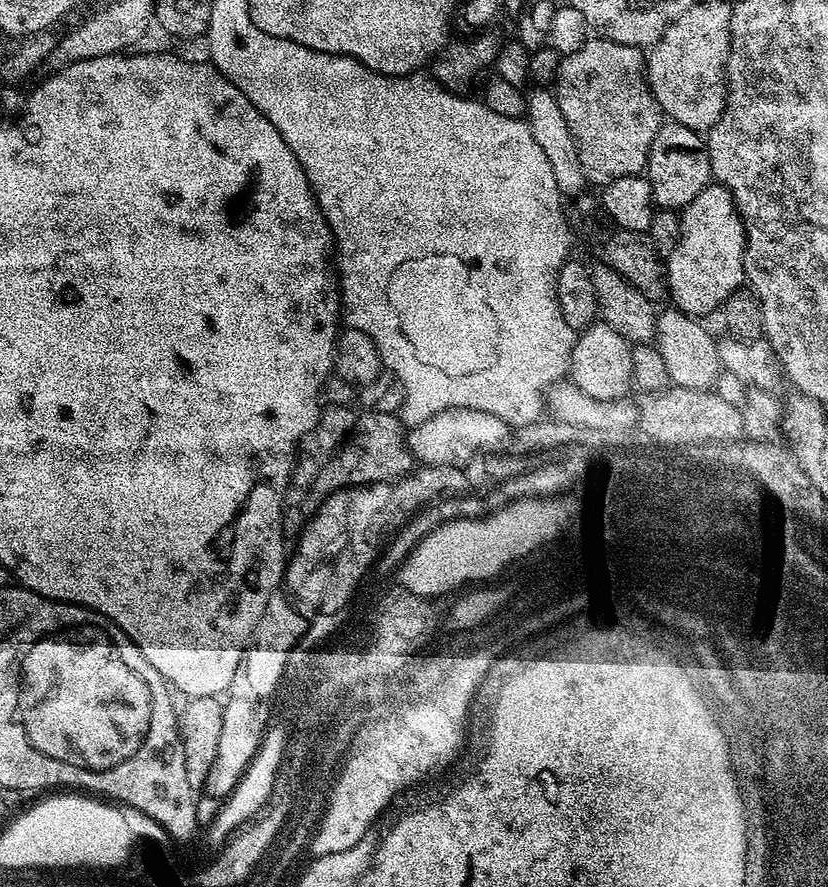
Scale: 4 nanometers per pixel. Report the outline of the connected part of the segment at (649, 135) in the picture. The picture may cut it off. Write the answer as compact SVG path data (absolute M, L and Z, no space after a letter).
M588 38L580 49L561 59L554 93L579 147L589 185L603 186L647 169L648 151L660 129L662 113L648 84L645 53L637 45Z

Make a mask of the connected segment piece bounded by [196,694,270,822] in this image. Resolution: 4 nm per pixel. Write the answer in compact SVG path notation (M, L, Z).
M229 695L223 701L224 713L222 714L222 735L218 742L218 751L214 762L210 766L210 774L206 774L206 782L202 789L202 795L196 801L197 821L211 821L216 816L218 804L212 800L224 802L228 800L232 792L239 786L240 780L247 773L256 752L263 742L265 728L268 727L270 712L263 699L255 695L246 696Z

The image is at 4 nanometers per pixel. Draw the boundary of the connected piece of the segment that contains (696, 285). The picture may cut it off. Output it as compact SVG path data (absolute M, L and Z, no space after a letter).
M710 182L705 186L702 194L698 194L694 202L687 204L679 213L679 217L678 246L674 246L674 250L666 260L670 300L687 316L705 318L704 316L710 315L712 311L715 313L745 283L744 223L740 217L740 211L736 209L730 190L726 190L721 184L715 182Z

